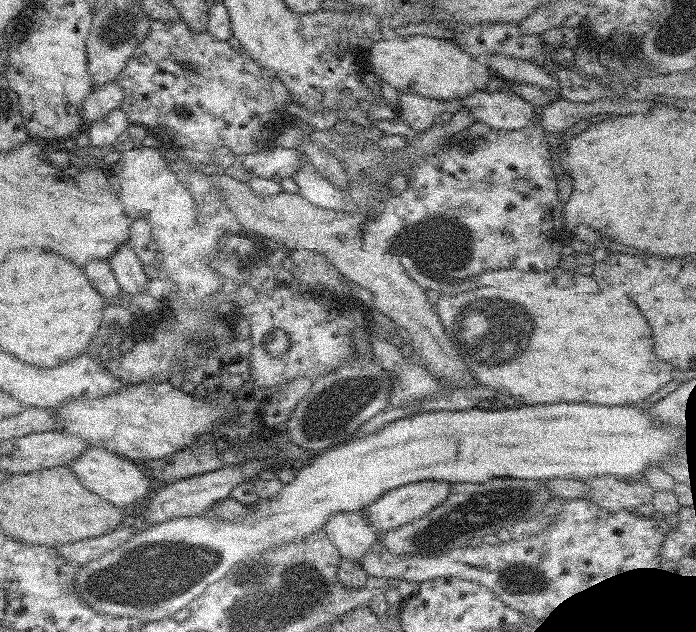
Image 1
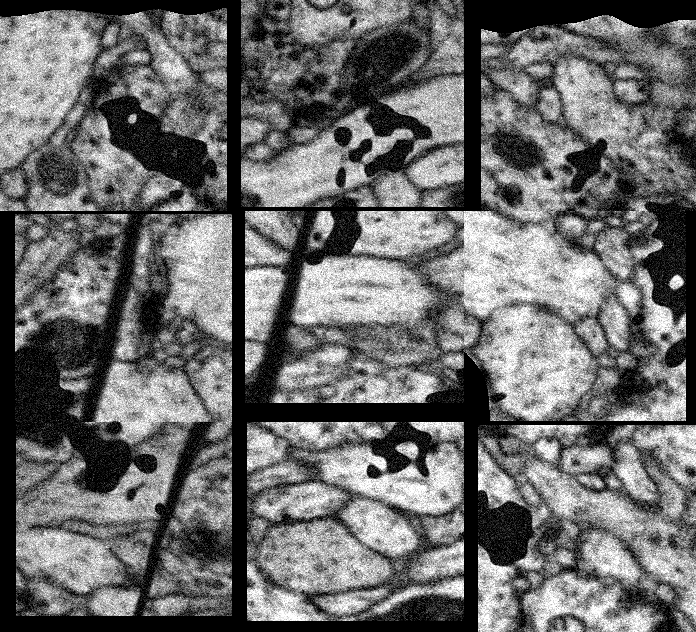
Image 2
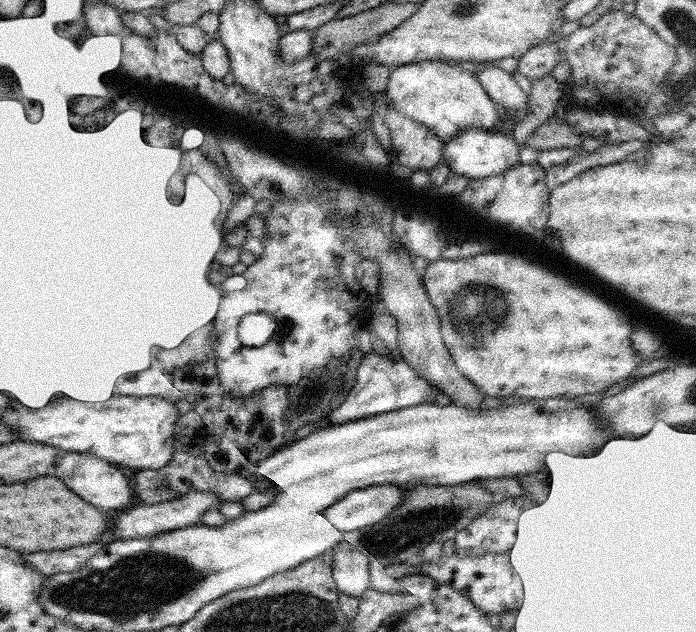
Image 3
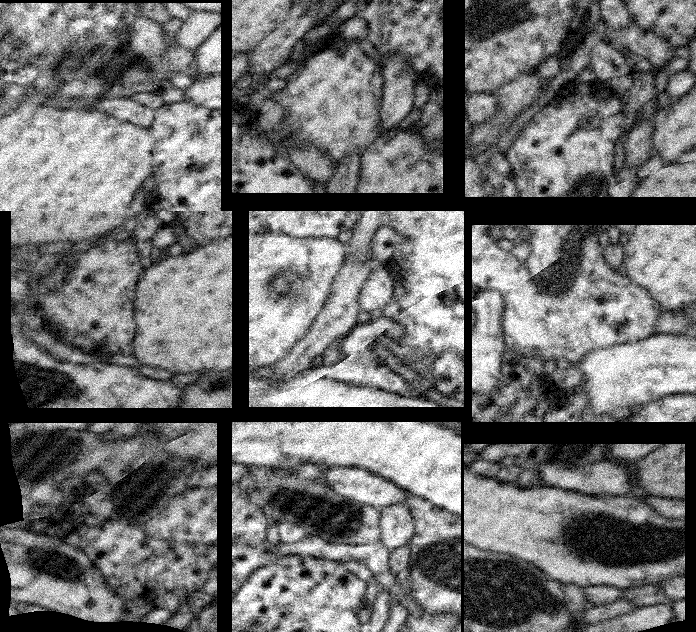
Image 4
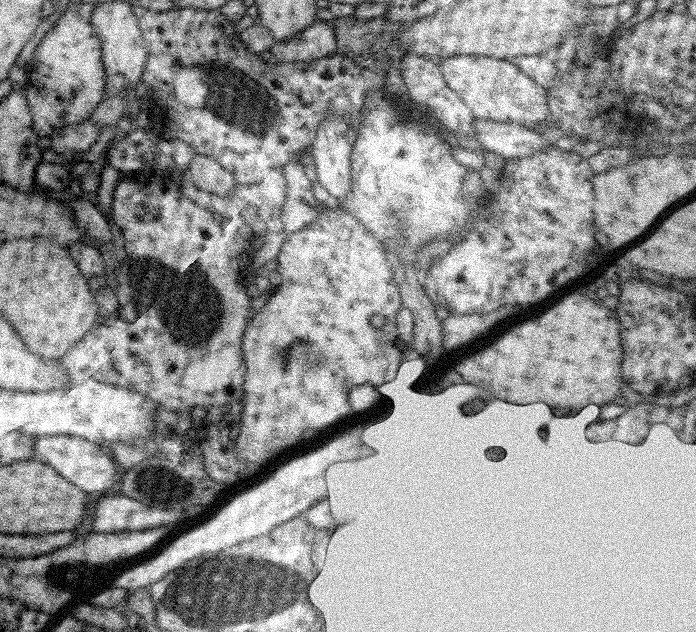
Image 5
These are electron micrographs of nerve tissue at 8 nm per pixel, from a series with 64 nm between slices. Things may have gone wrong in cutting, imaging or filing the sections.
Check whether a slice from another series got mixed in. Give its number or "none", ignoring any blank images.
none

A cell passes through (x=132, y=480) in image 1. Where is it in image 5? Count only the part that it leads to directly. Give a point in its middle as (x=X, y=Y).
(x=84, y=464)

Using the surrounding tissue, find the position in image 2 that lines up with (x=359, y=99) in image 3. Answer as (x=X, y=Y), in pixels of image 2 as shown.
(x=689, y=155)

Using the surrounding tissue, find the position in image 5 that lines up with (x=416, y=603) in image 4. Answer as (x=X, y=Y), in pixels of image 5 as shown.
(x=310, y=626)

